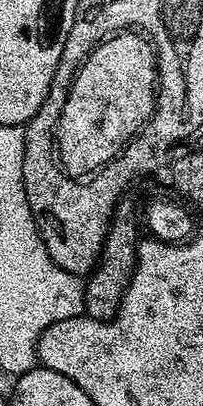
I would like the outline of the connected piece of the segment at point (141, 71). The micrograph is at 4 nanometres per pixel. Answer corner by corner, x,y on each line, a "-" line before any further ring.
133,30
116,33
104,40
87,59
81,61
65,93
63,114
57,123
57,152
67,174
84,177
84,172
100,173
104,164
112,164
141,129
153,119
157,107
159,81
157,78
157,53
144,35

